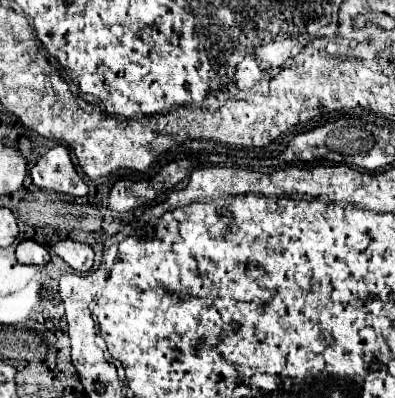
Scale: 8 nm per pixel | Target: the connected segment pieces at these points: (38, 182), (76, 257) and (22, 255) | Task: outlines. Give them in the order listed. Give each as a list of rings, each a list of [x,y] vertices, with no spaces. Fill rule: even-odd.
[[[56,145],[48,153],[44,153],[30,171],[32,183],[40,189],[52,189],[58,193],[82,197],[88,193],[88,185],[76,173],[70,153],[64,145]]]
[[[62,239],[62,241],[54,243],[52,251],[76,271],[90,271],[92,261],[94,261],[94,251],[90,245],[76,243],[70,239]]]
[[[24,239],[16,247],[16,259],[22,265],[46,265],[50,261],[50,253],[34,239]]]

